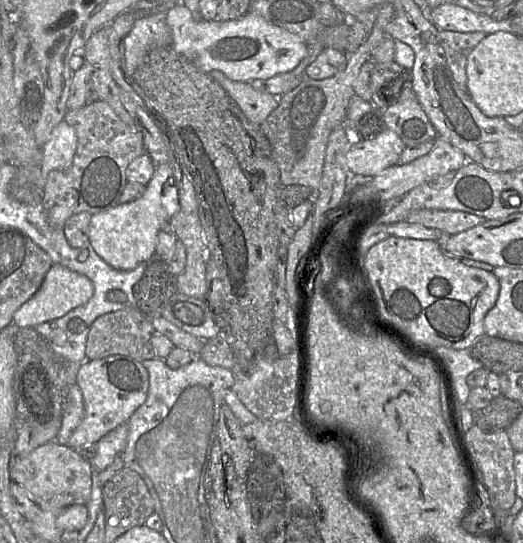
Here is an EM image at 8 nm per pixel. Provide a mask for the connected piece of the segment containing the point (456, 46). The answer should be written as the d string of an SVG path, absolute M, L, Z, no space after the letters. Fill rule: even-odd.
M439 32L439 43L444 49L447 64L463 90L467 90L468 56L487 35L485 32Z

